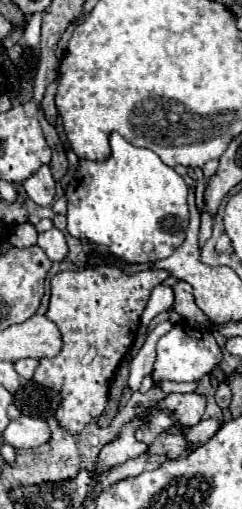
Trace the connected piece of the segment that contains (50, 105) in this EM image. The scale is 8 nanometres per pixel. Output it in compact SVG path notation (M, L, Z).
M54 80L52 84L48 84L48 88L46 88L46 94L44 94L44 100L42 100L42 108L44 108L44 114L46 114L46 118L48 118L52 124L56 122L56 116L58 116L58 110L56 110L56 104L54 104L56 88L58 88L58 82Z

